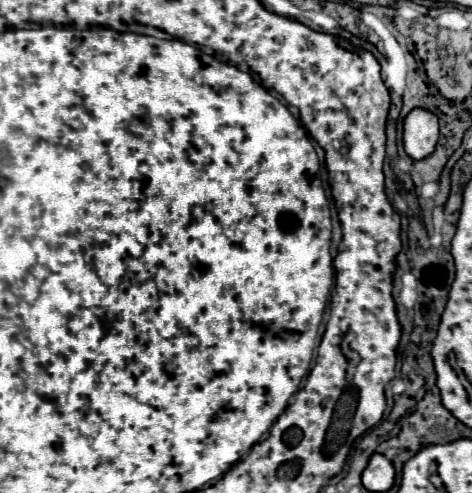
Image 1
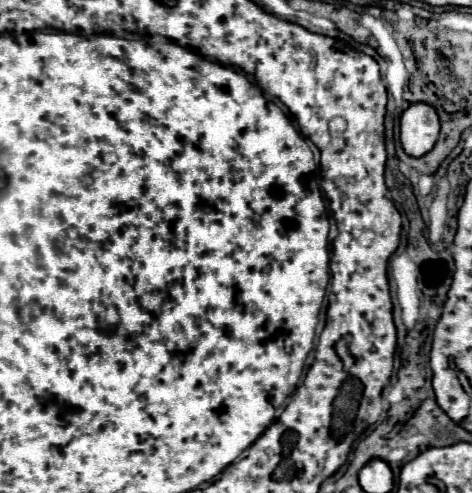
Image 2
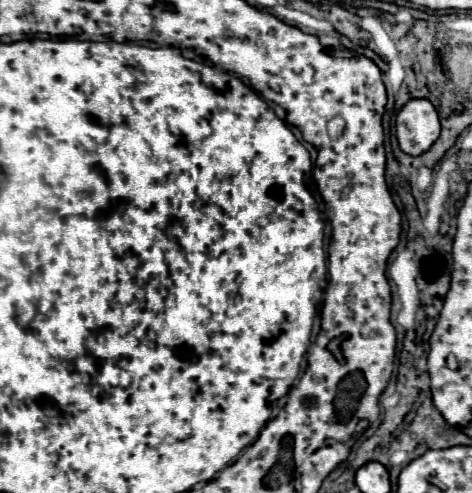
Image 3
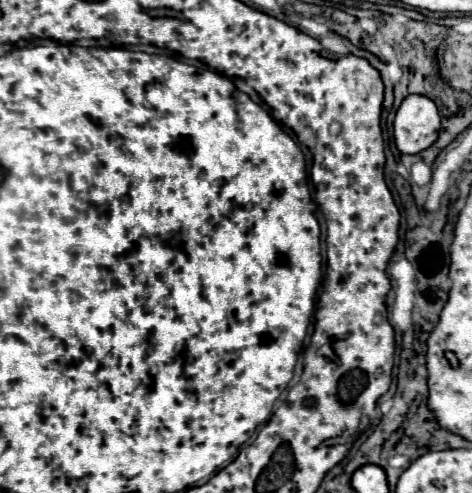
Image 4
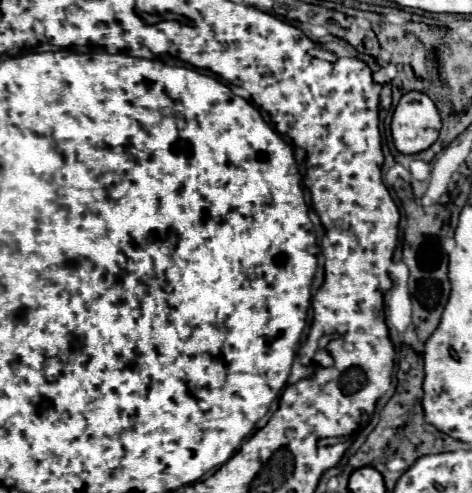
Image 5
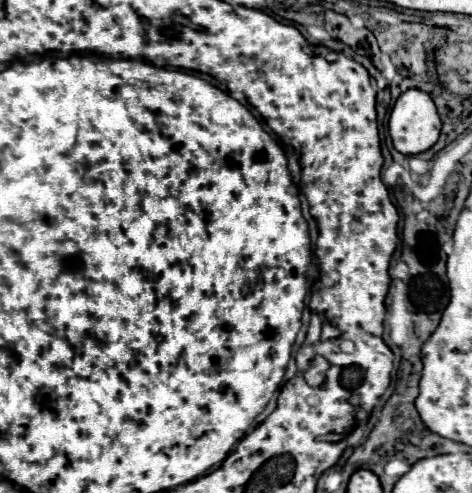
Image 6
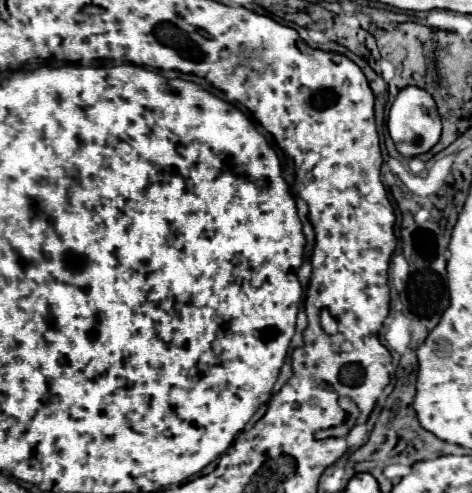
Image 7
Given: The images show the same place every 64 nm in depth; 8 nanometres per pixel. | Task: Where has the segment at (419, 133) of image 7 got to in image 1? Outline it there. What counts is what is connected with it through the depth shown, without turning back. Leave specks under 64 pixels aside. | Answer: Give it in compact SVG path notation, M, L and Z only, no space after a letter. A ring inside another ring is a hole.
M422 108L412 110L404 120L404 150L410 158L430 156L438 142L438 118Z

